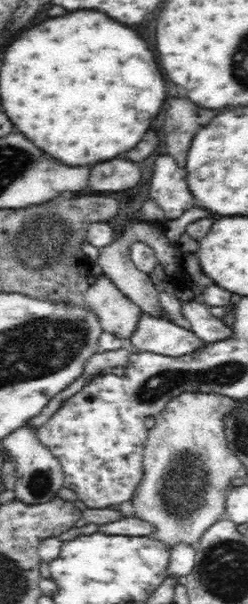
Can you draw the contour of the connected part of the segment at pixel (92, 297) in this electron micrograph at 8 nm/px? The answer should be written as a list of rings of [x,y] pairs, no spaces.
[[[105,273],[98,275],[95,283],[84,291],[84,298],[86,306],[97,314],[103,331],[131,339],[140,321],[141,308],[127,298]]]

